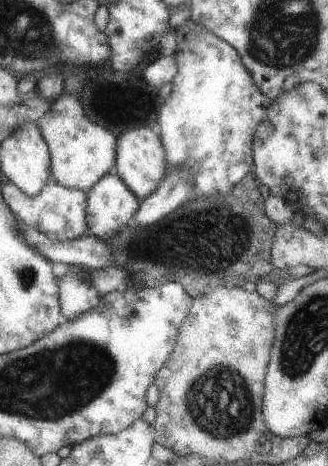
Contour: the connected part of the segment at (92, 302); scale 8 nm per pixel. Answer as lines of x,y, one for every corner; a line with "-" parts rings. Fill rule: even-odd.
53,263
53,273
58,277
60,310
65,321
98,306
102,295
87,280
89,272
75,265

